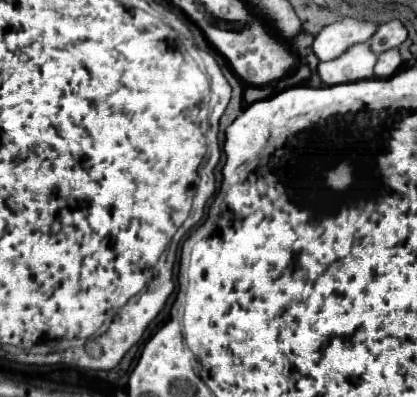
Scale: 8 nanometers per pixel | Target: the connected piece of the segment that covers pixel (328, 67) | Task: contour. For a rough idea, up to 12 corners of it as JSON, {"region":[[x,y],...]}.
{"region":[[368,42],[320,62],[324,84],[372,78],[376,54]]}

